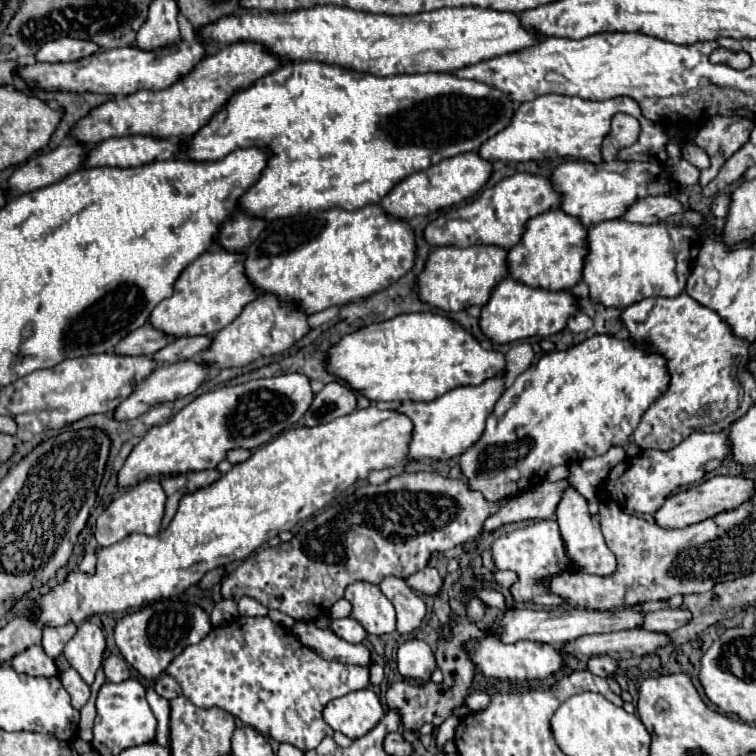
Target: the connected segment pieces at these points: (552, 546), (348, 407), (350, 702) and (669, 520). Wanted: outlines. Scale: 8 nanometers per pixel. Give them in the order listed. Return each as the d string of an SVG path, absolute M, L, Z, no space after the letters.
M535 521L525 529L517 529L513 533L501 535L493 543L493 561L497 569L511 569L519 575L519 581L511 587L511 595L515 601L533 601L537 605L563 605L565 601L561 597L551 595L545 591L545 587L539 583L541 577L561 573L565 569L573 569L569 563L569 557L565 555L565 547L561 543L561 533L557 531L555 521Z
M329 383L319 391L305 413L305 427L315 427L321 423L329 423L337 417L349 415L357 407L355 393L343 383Z
M371 689L347 693L329 701L323 709L323 719L333 731L341 731L349 739L359 739L369 733L383 717L383 707Z
M711 477L687 491L679 491L675 495L669 495L665 503L653 513L653 519L663 529L681 529L693 523L699 523L701 519L709 519L725 509L739 507L745 499L751 499L755 491L755 483L751 479L743 477Z

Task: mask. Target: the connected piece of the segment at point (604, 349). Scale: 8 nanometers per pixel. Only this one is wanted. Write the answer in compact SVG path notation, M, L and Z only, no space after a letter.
M595 335L567 351L547 353L503 391L487 419L481 439L459 455L461 473L465 475L469 489L483 493L487 501L517 497L539 485L539 481L557 465L571 465L587 457L603 455L613 445L627 445L641 415L657 395L665 393L667 385L669 373L665 371L665 359L661 359L661 355L645 355L641 347L627 339Z

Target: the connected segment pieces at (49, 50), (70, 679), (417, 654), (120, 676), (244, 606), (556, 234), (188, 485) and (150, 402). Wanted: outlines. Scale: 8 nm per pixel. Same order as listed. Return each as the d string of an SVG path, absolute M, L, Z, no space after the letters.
M55 39L45 43L37 51L37 61L49 61L49 63L61 63L61 61L77 61L83 57L89 57L97 53L99 47L93 41L81 41L81 39Z
M75 669L63 671L63 673L59 675L59 679L61 679L63 687L67 689L67 693L71 695L71 705L73 705L75 709L81 709L81 707L87 703L87 699L89 699L89 685L77 675Z
M411 639L397 649L397 671L405 679L429 681L435 671L435 657L425 641Z
M111 655L109 659L105 659L103 667L105 667L105 675L111 683L121 683L131 677L129 665L125 663L125 659L121 659L121 655Z
M249 597L241 599L241 601L237 603L237 609L239 609L239 615L241 615L241 617L257 617L257 615L267 615L267 609L265 609L261 603L257 603L255 599L249 599Z
M553 207L525 223L521 241L507 253L507 273L527 287L541 287L545 291L563 291L581 281L581 263L585 257L587 227Z
M211 469L211 471L191 471L191 473L163 477L161 485L163 485L165 493L167 493L167 509L165 509L161 531L167 529L167 525L171 523L173 515L177 513L181 497L185 497L189 493L195 493L197 489L203 489L203 487L215 483L219 477L221 477L221 473L217 469Z
M185 361L185 363L173 363L173 365L161 363L161 365L155 367L155 371L153 371L149 377L145 377L141 383L135 385L133 393L131 393L127 399L123 399L123 401L115 407L113 419L115 419L115 421L137 419L139 415L143 415L149 407L153 407L153 405L157 405L157 403L175 401L175 399L179 399L179 397L185 397L185 395L193 393L193 391L203 383L205 377L207 377L207 367L205 367L203 363L199 363L199 361Z

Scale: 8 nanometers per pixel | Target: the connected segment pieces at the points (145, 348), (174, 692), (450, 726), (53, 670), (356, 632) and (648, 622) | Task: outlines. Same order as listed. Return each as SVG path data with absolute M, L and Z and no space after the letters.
M143 325L117 343L115 355L147 355L147 357L151 357L161 347L165 347L167 341L169 341L167 335L153 329L151 325Z
M161 675L161 677L155 681L155 691L157 691L161 697L169 699L169 701L181 695L181 687L179 687L177 681L175 681L173 677L169 677L169 675Z
M449 717L449 719L445 719L445 721L439 725L439 729L437 729L437 747L439 747L439 749L443 749L443 745L445 745L449 739L453 739L457 723L459 723L457 717Z
M33 645L33 647L25 649L23 653L15 655L11 659L11 665L17 673L25 673L25 675L35 675L35 677L55 677L55 675L59 675L55 661L43 651L41 645Z
M333 619L331 627L329 627L337 637L349 641L349 643L361 643L365 639L365 629L355 621L355 619Z
M661 609L661 611L649 611L643 615L641 629L645 631L657 631L667 633L681 625L685 625L691 619L691 613L685 609Z

